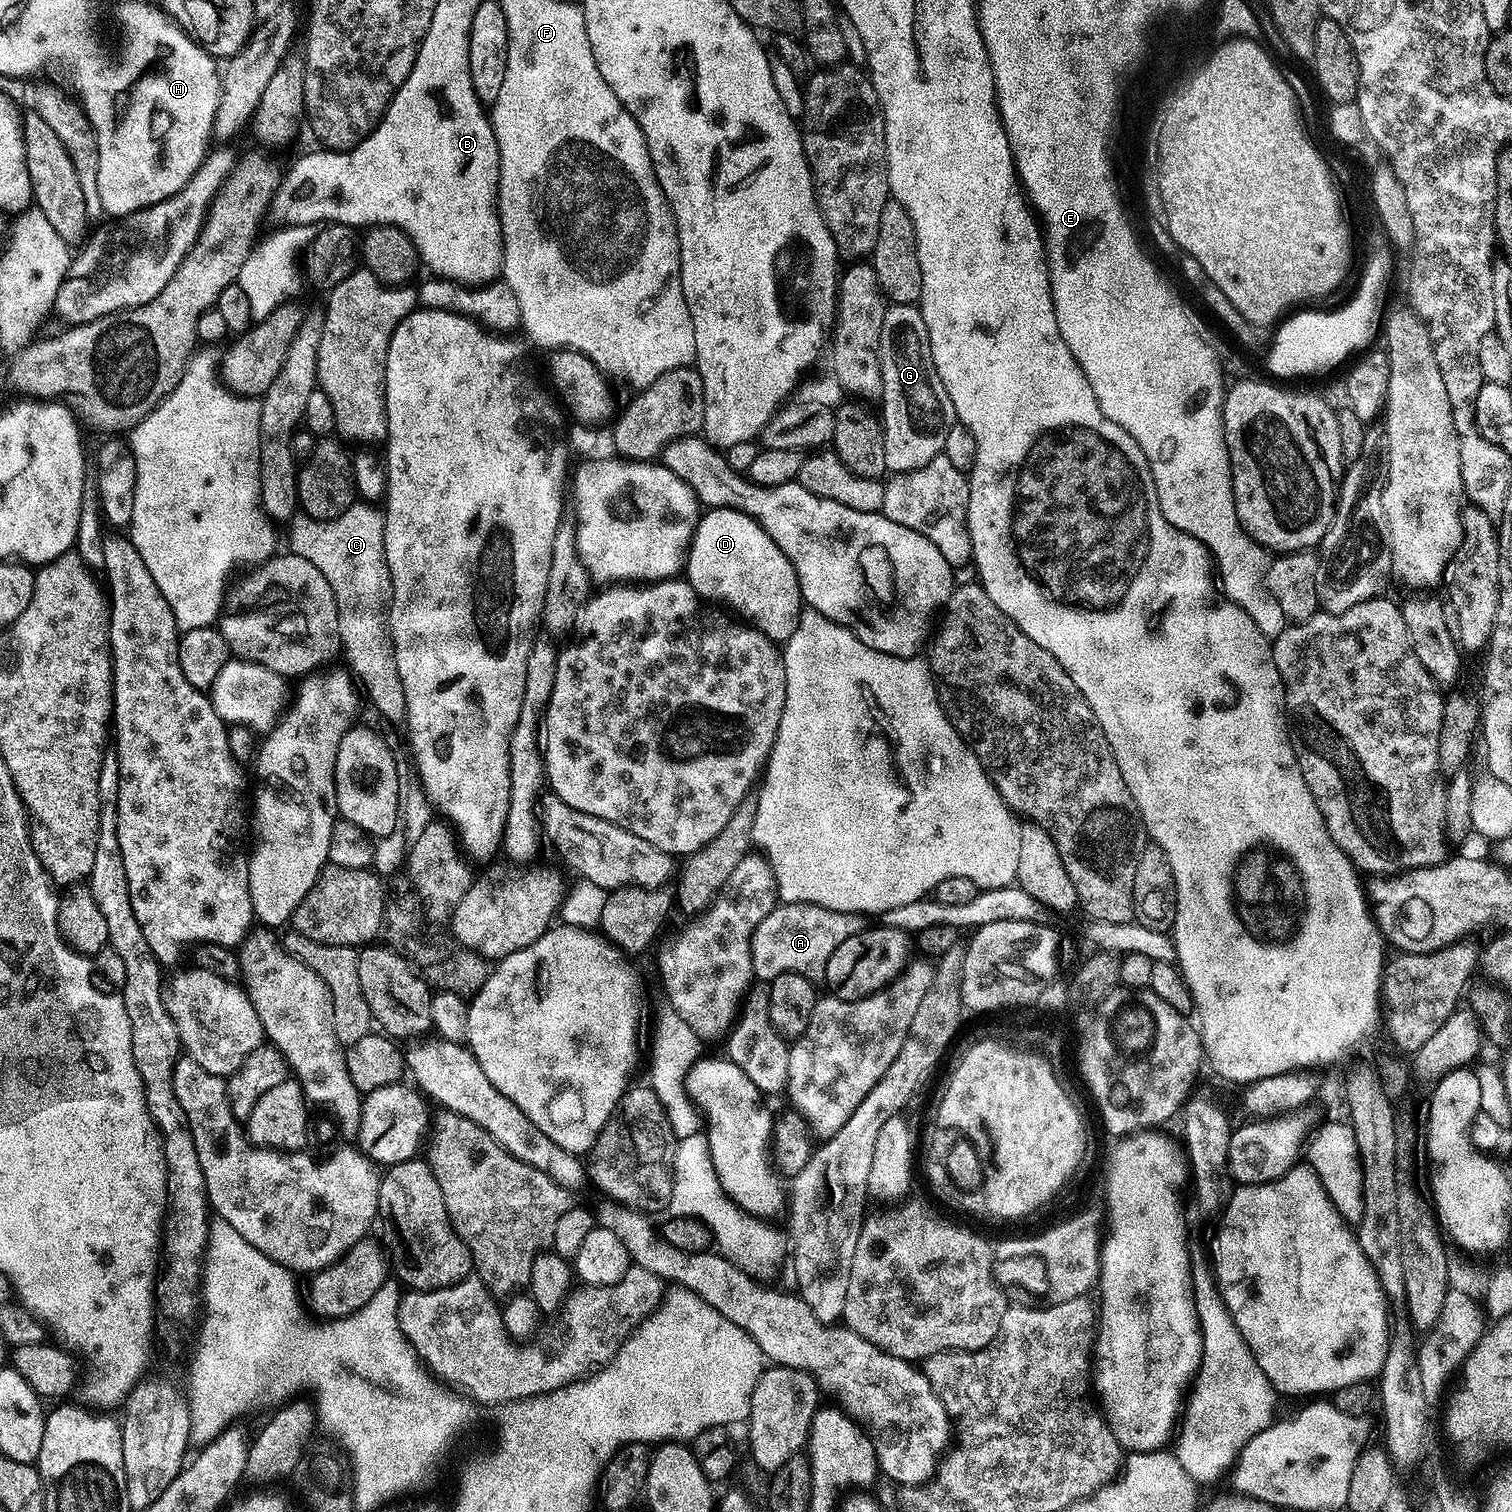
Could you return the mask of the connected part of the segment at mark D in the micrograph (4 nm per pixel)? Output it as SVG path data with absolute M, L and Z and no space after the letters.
M714 508L699 517L696 533L692 535L692 543L688 545L686 553L686 579L688 585L705 601L725 604L720 605L725 609L733 608L741 621L747 622L773 642L787 642L800 621L802 601L794 566L790 566L786 554L778 550L763 526L736 508Z

